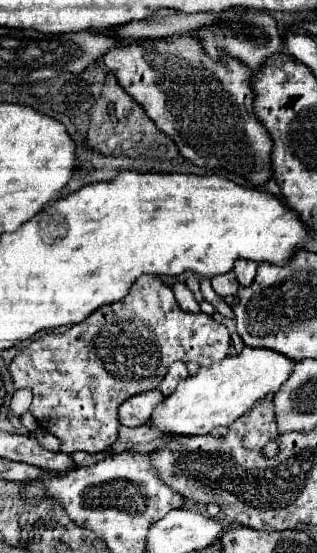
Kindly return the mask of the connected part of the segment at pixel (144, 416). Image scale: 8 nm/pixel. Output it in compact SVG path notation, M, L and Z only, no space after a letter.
M150 390L146 394L136 394L134 398L126 400L120 410L118 410L118 418L124 426L140 426L140 424L148 424L152 420L152 412L154 408L164 400L160 390Z

